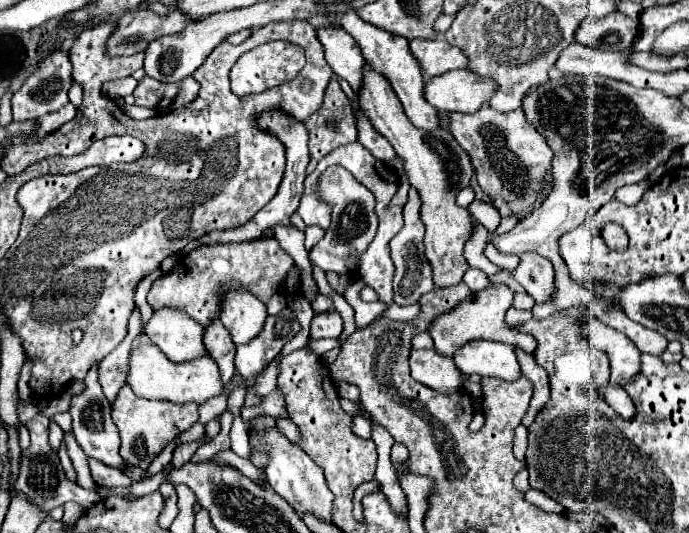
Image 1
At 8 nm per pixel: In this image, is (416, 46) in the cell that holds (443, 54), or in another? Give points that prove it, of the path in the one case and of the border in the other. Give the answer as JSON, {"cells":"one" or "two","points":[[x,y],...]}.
{"cells":"one","points":[[430,46]]}

